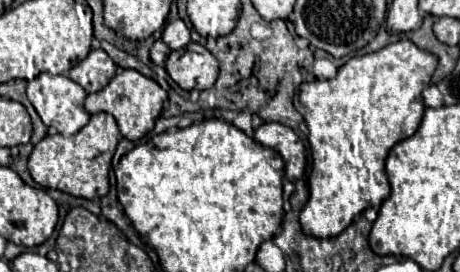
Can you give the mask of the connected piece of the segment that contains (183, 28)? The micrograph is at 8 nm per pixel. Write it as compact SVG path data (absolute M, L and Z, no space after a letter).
M178 18L174 22L168 22L164 32L162 32L162 42L170 48L170 50L180 50L184 46L190 44L190 30L188 26Z

